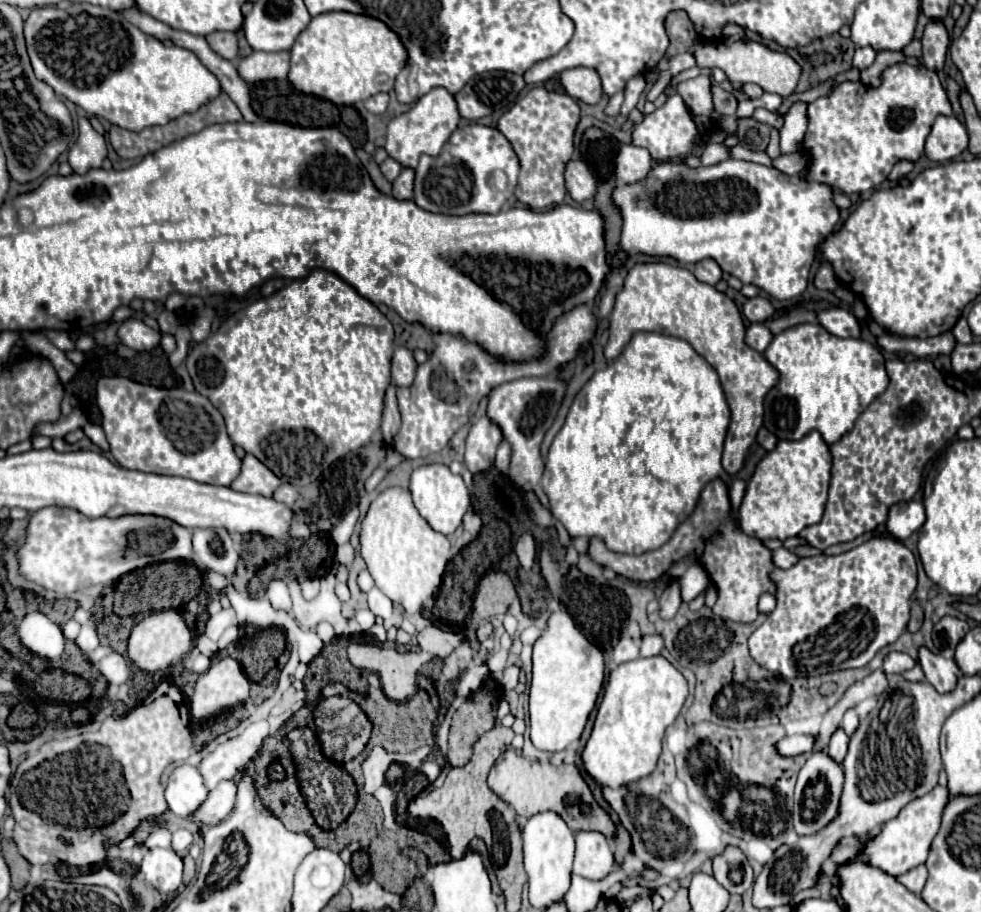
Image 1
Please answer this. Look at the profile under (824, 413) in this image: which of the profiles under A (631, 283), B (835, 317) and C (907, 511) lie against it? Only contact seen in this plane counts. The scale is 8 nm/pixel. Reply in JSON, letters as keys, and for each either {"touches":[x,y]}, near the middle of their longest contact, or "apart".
{"A":{"touches":[771,388]},"B":{"touches":[835,334]},"C":"apart"}

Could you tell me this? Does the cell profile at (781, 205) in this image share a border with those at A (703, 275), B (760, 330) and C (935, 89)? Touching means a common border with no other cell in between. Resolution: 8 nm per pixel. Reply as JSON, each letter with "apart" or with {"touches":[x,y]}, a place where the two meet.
{"A":{"touches":[710,258]},"B":"apart","C":{"touches":[819,182]}}

